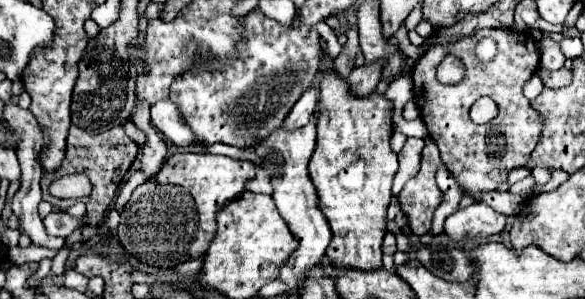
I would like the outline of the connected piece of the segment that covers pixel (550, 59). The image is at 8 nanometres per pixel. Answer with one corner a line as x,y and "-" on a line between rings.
537,40
537,44
541,44
539,46
539,50
541,50
541,68
559,70
565,62
565,56
563,56
561,48
559,46
549,46
549,44
543,46
543,40

